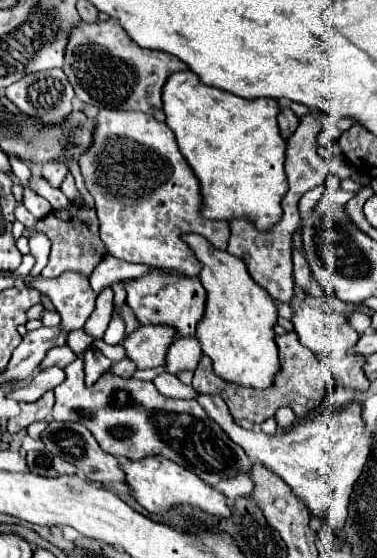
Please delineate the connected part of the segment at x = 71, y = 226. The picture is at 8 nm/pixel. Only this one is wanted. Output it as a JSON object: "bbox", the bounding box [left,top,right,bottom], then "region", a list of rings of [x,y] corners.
{"bbox":[35,197,107,277],"region":[[[79,197],[73,201],[73,207],[69,211],[53,211],[47,217],[43,217],[35,229],[47,233],[47,237],[53,243],[51,249],[51,263],[43,269],[43,277],[57,277],[63,271],[81,271],[85,275],[91,275],[95,265],[107,255],[105,245],[99,239],[99,223],[93,209],[87,209],[83,199]]]}

